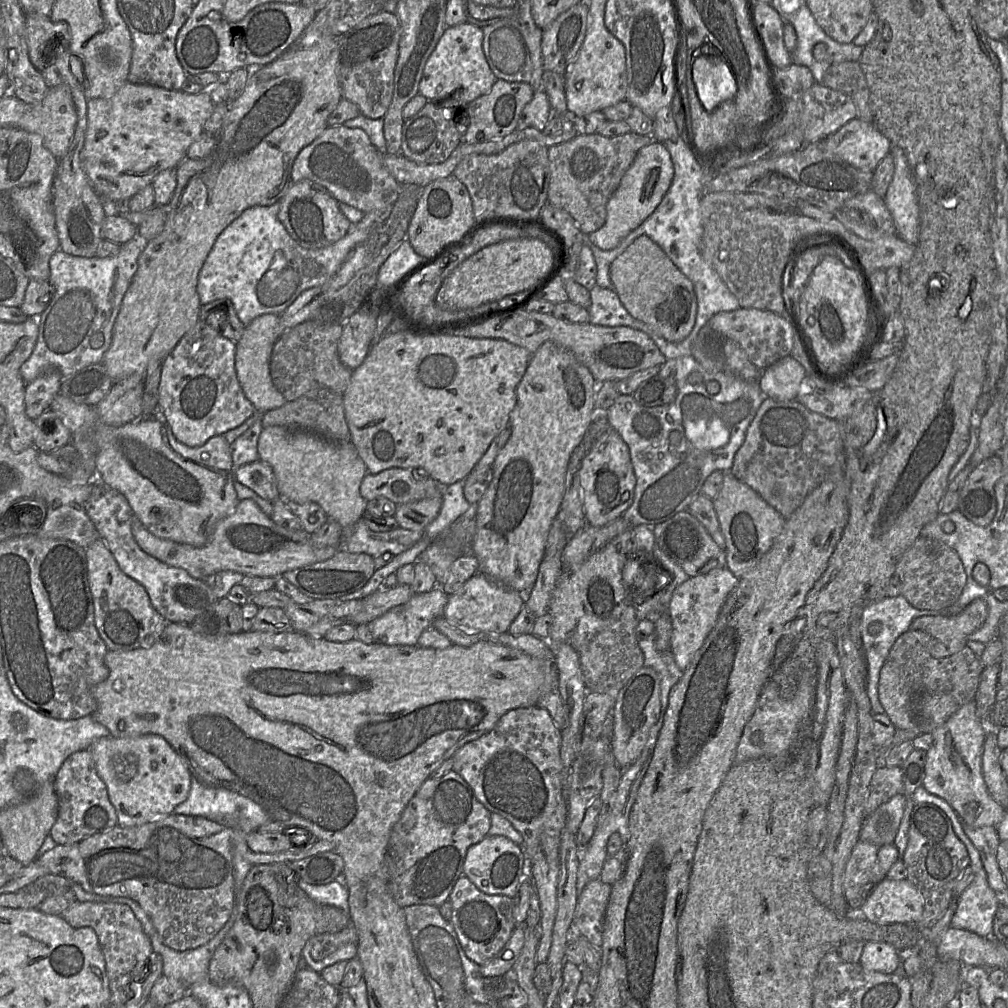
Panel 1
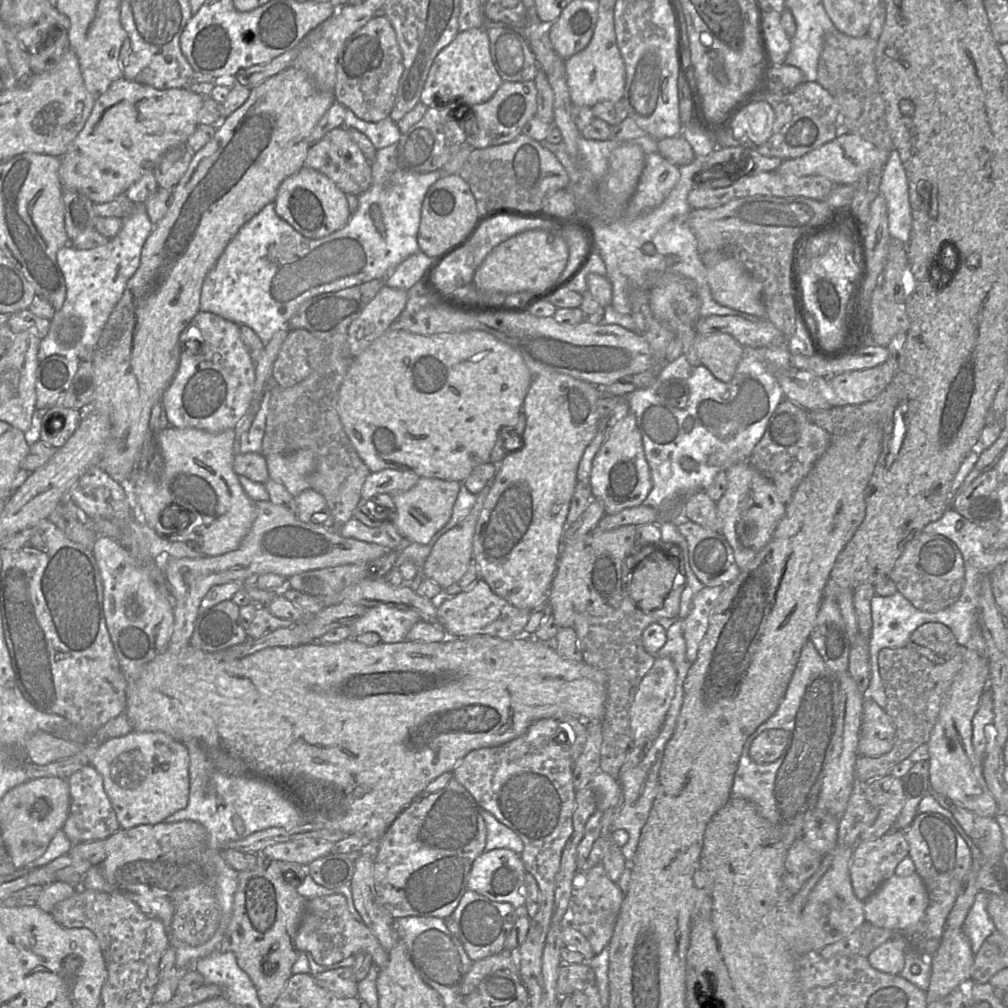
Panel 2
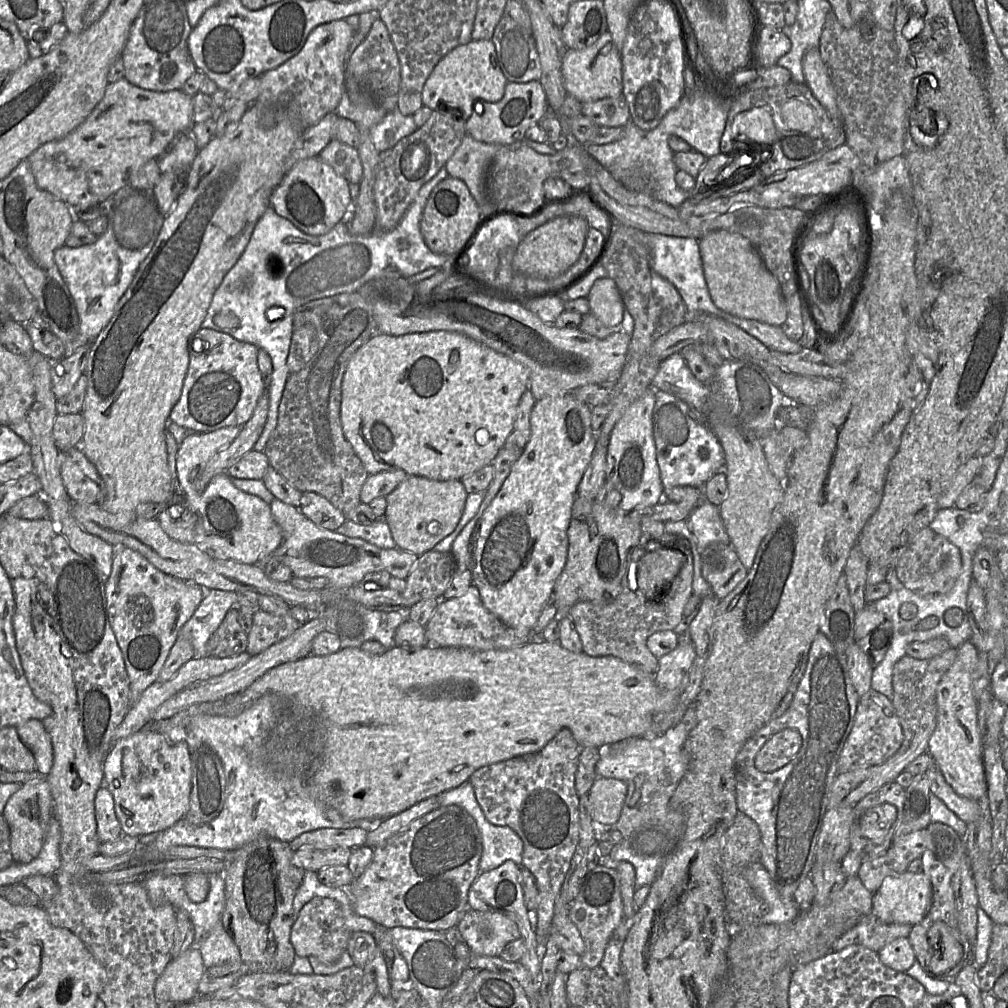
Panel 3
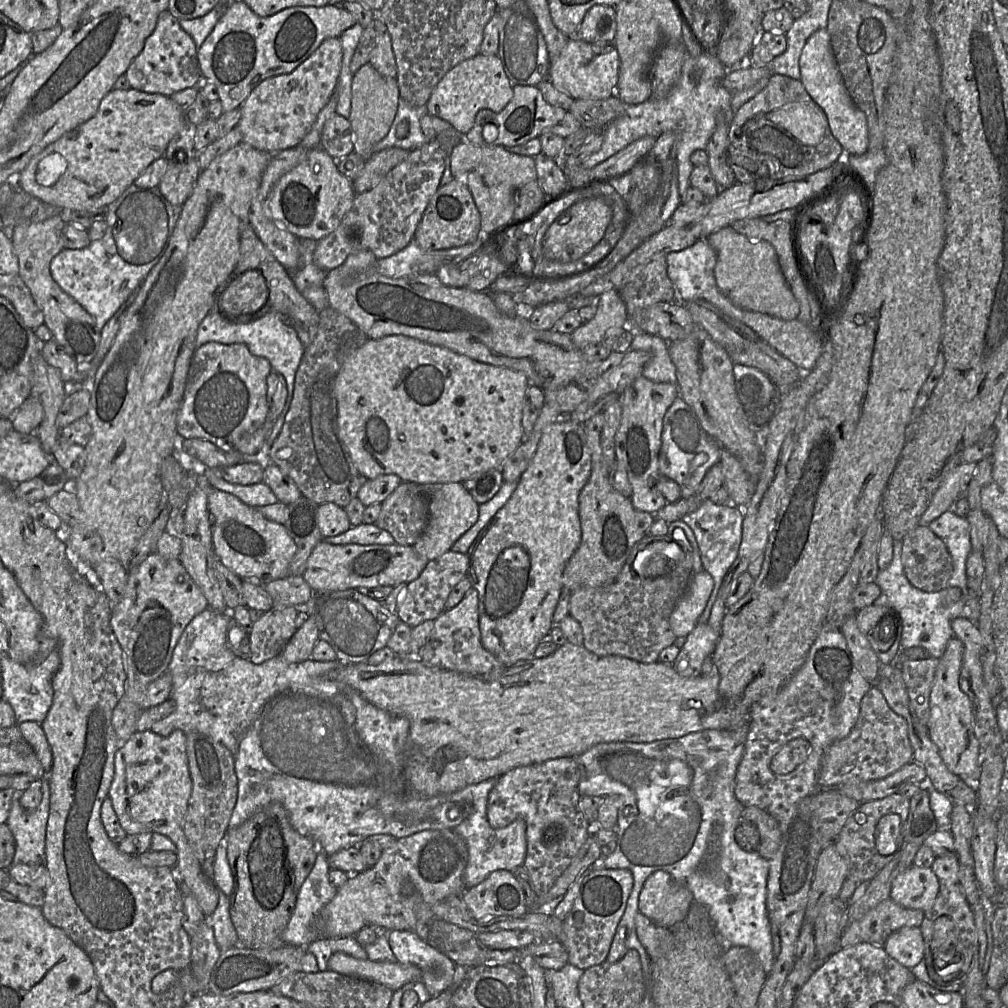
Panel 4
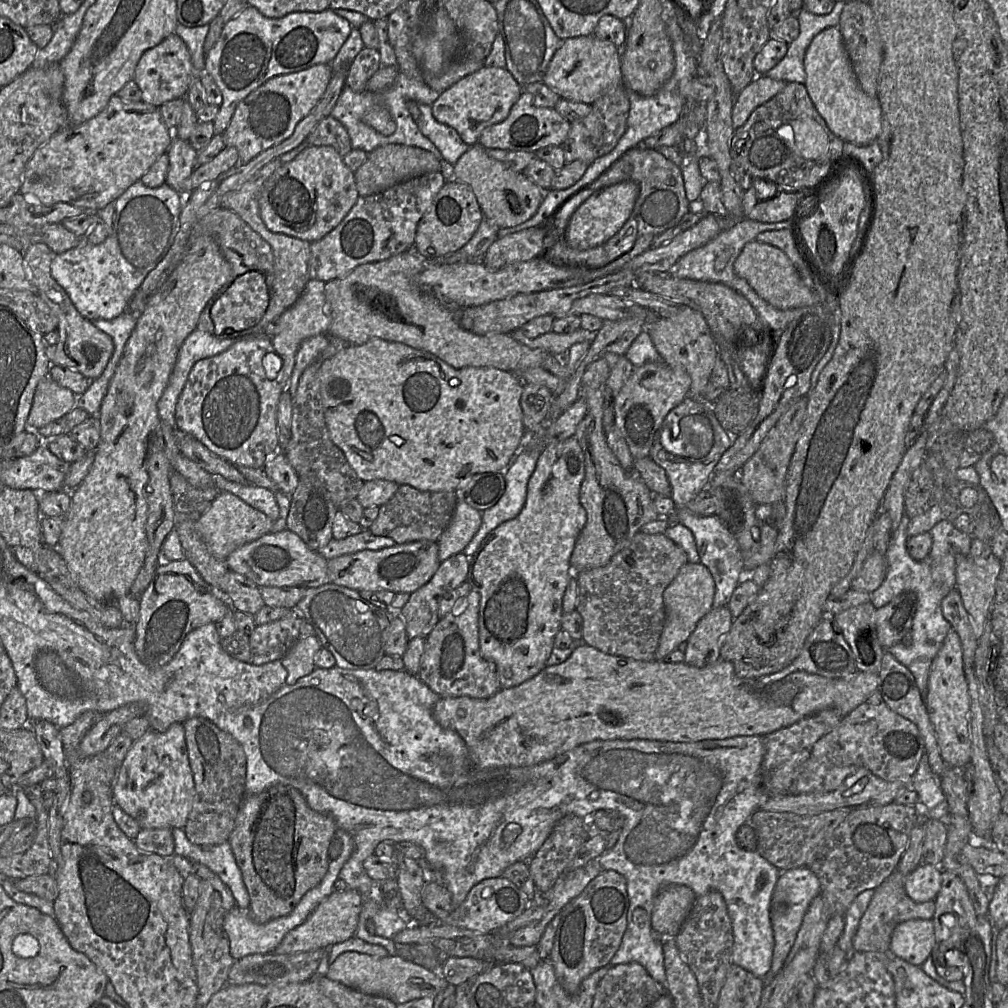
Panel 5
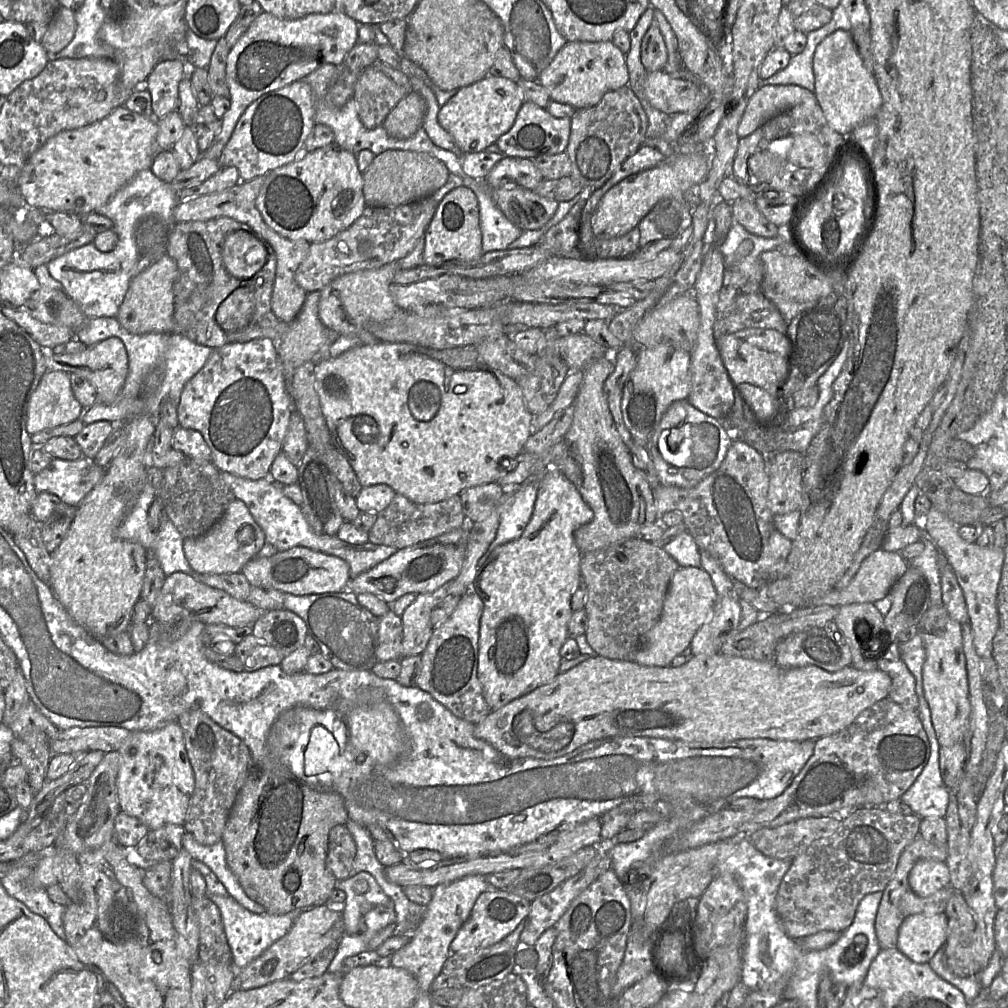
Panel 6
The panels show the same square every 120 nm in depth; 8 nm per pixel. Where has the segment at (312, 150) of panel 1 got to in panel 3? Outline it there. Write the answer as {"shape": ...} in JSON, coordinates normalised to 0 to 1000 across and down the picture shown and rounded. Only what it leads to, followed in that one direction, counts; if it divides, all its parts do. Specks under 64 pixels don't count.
{"shape":[[[328,138],[315,156],[345,182],[358,182],[360,167],[354,147]]]}

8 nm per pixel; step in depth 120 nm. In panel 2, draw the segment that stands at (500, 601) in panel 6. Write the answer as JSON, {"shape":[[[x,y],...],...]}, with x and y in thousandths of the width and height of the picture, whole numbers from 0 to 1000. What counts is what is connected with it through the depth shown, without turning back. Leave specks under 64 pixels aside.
{"shape":[[[547,370],[545,372],[531,374],[525,383],[518,402],[518,410],[522,414],[522,423],[519,430],[520,442],[516,446],[508,448],[498,455],[494,460],[492,471],[487,477],[486,487],[480,497],[471,523],[468,542],[469,556],[473,560],[475,573],[479,574],[492,590],[513,603],[526,606],[539,592],[544,591],[558,545],[557,533],[560,527],[560,520],[571,485],[574,459],[581,443],[585,440],[592,429],[592,423],[595,417],[592,411],[592,399],[596,393],[597,391],[592,383],[564,372]]]}

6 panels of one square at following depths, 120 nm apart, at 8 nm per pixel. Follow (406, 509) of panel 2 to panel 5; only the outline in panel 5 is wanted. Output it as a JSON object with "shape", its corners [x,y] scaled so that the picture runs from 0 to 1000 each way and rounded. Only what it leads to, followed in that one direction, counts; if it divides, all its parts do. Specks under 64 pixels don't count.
{"shape":[[[453,498],[449,513],[433,537],[435,554],[438,558],[458,549],[477,522],[478,510],[461,498]]]}

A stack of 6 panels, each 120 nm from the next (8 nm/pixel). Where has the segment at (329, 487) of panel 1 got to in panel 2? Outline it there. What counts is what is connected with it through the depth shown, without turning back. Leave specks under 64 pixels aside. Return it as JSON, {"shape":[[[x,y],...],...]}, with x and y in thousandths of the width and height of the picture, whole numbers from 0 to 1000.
{"shape":[[[299,445],[287,450],[268,450],[263,453],[267,474],[283,482],[291,492],[309,484],[307,472],[313,461],[310,446]]]}

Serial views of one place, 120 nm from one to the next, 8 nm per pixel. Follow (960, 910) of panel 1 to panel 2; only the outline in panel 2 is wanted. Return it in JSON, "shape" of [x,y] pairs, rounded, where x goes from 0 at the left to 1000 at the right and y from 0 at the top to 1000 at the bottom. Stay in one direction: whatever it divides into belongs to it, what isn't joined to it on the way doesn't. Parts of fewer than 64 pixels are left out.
{"shape":[[[971,883],[953,920],[962,934],[967,946],[980,929],[988,924],[987,917],[979,905],[979,896],[983,886]]]}

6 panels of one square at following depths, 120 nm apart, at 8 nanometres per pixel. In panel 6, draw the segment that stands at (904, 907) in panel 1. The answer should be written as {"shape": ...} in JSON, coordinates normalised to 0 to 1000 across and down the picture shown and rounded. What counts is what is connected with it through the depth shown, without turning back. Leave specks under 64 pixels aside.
{"shape":[[[913,853],[902,866],[902,879],[913,890],[922,890],[942,879],[942,866],[938,855]]]}

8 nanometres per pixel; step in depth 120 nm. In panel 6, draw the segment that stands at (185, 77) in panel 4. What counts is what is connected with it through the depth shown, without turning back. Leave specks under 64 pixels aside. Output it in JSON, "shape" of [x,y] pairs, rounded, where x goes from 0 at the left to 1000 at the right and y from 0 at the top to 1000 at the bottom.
{"shape":[[[179,57],[159,61],[146,76],[144,85],[150,93],[153,118],[162,117],[168,111],[177,109],[178,82],[187,74],[188,67]]]}

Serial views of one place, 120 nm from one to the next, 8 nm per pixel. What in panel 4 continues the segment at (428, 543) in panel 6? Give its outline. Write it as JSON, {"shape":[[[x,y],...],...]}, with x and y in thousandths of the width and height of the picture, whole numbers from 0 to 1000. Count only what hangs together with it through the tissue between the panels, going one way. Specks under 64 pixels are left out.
{"shape":[[[322,535],[316,538],[306,554],[300,572],[312,589],[345,584],[363,584],[375,581],[392,582],[414,574],[426,556],[416,551],[410,542],[397,541],[331,541]]]}

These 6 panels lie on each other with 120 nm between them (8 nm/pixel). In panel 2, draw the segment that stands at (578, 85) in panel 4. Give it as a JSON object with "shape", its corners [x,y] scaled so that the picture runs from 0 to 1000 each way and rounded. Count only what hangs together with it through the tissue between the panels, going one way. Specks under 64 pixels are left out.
{"shape":[[[594,3],[593,19],[584,44],[561,61],[565,98],[568,104],[587,106],[594,101],[612,101],[620,87],[620,63],[611,41],[609,10]]]}

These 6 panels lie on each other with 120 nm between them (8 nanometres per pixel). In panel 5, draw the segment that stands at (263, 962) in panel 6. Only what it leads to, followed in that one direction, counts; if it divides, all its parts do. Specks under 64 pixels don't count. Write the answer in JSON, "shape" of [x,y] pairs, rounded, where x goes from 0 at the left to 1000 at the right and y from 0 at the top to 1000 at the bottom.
{"shape":[[[345,881],[341,885],[329,885],[307,908],[304,914],[294,922],[287,925],[267,946],[290,947],[300,944],[321,942],[332,937],[340,936],[351,930],[356,907],[359,903],[360,890],[351,882]]]}

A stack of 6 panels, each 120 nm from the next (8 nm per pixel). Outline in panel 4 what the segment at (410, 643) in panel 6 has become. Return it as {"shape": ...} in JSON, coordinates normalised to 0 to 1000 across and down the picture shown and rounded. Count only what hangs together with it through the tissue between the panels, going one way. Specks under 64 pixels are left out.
{"shape":[[[448,546],[427,556],[417,571],[404,579],[403,588],[393,605],[396,615],[410,623],[422,616],[434,614],[441,606],[441,598],[448,584],[457,574],[463,572],[464,561],[463,550]]]}

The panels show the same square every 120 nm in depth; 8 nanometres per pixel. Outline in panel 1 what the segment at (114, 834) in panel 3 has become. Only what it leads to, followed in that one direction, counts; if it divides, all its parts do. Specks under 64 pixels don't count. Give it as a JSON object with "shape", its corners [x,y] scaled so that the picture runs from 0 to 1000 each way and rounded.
{"shape":[[[88,743],[70,748],[58,764],[53,779],[58,793],[58,809],[49,829],[57,838],[76,838],[81,833],[105,825],[116,818],[116,808],[98,771]]]}

